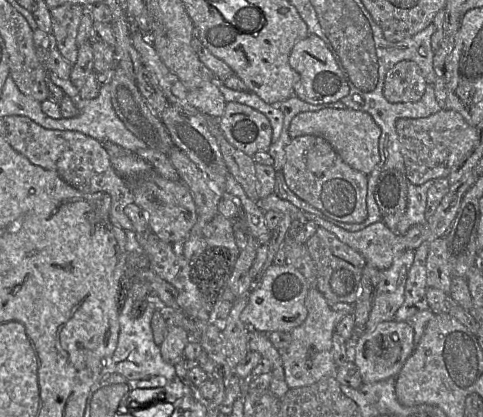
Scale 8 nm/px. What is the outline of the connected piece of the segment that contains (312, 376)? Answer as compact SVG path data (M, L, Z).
M310 288L306 299L307 318L291 331L289 345L278 350L282 357L285 381L289 388L312 385L325 377L335 377L337 365L332 356L332 336L337 324L346 316L346 312L332 310L317 288Z

